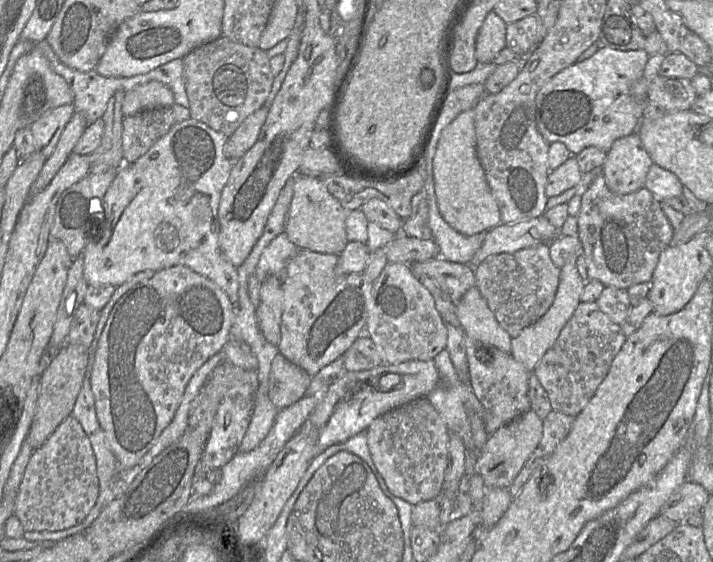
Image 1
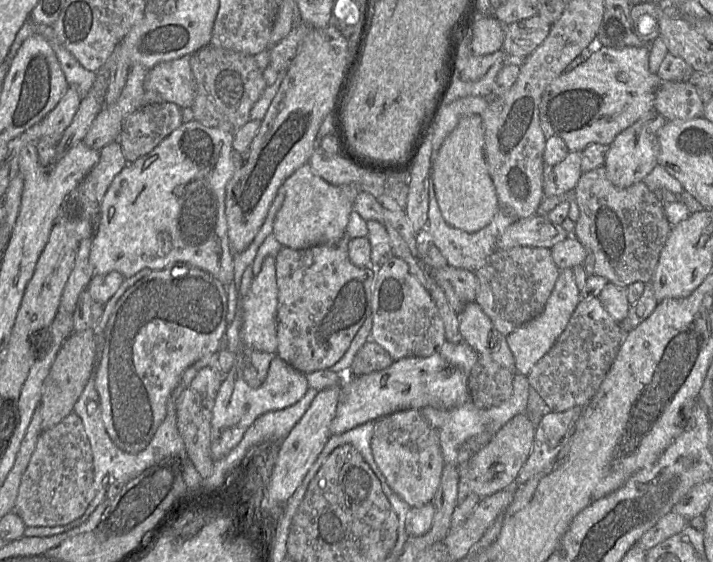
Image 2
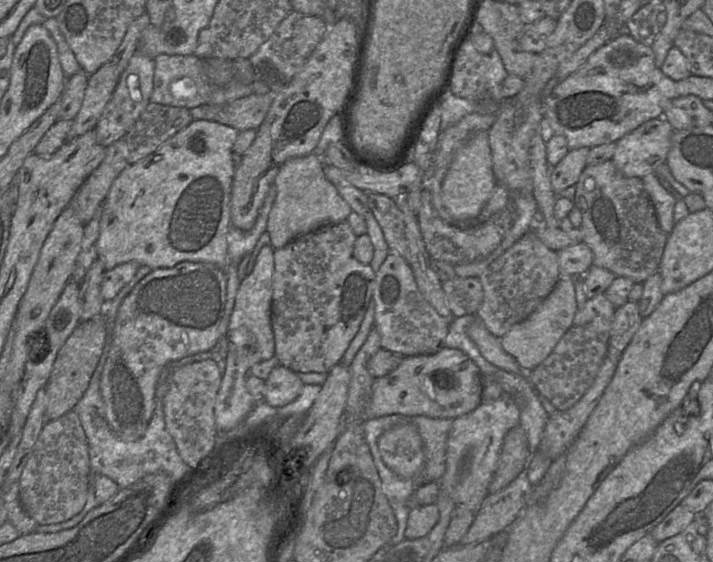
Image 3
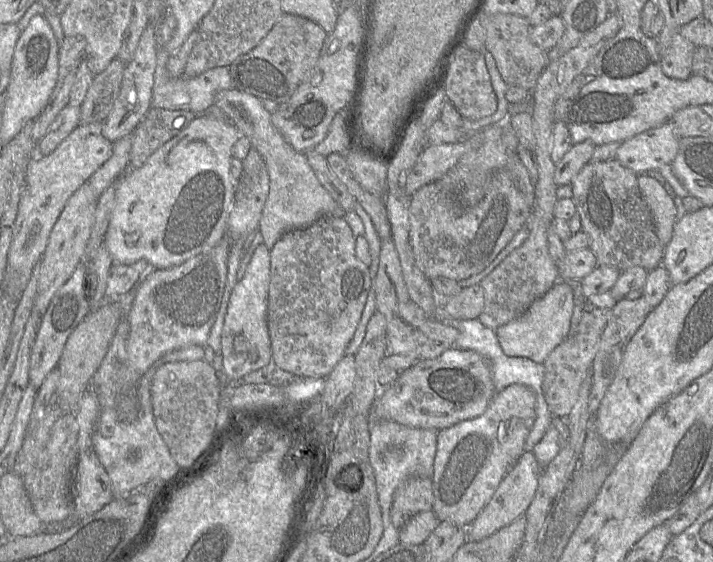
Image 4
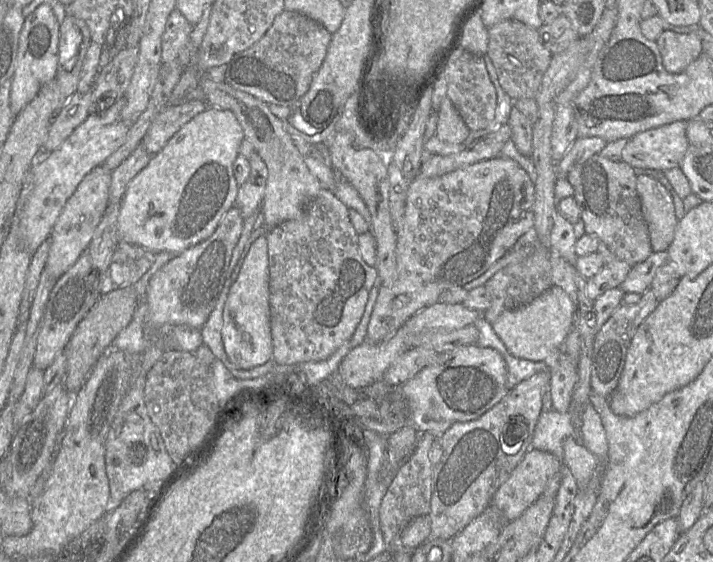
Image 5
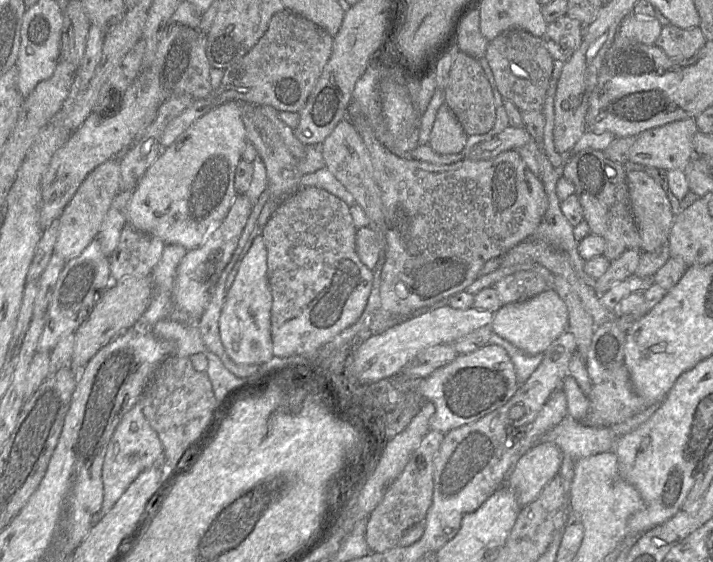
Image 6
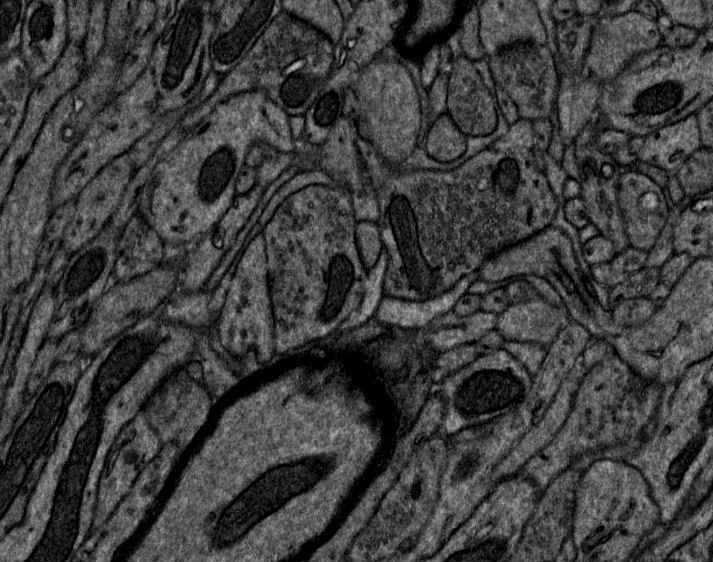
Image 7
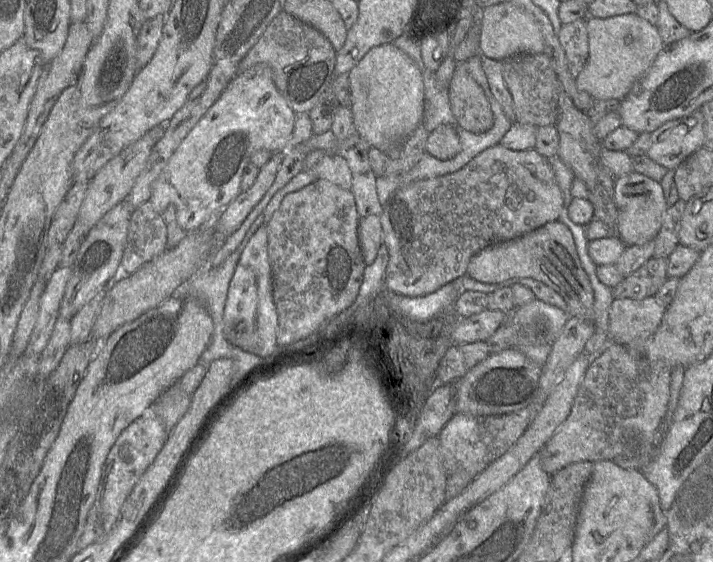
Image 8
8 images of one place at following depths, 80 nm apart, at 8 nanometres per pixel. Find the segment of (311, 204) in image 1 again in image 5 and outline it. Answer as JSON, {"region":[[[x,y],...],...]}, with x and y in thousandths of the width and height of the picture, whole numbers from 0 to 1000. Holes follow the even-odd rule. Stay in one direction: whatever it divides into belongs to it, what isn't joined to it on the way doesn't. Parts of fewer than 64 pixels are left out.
{"region":[[[289,130],[282,137],[279,155],[293,190],[321,196],[330,205],[341,230],[342,247],[352,253],[356,269],[373,292],[376,315],[366,375],[374,411],[400,393],[422,386],[428,363],[447,343],[452,329],[426,290],[408,242],[400,233],[398,215],[380,201],[374,183],[314,146],[300,146]]]}

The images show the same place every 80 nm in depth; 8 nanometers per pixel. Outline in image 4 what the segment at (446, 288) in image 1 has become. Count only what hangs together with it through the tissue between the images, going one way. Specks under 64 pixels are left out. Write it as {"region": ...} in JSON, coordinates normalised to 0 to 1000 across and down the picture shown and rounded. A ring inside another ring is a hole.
{"region":[[[673,505],[648,512],[644,523],[620,541],[638,571],[668,568],[679,548],[679,516]]]}

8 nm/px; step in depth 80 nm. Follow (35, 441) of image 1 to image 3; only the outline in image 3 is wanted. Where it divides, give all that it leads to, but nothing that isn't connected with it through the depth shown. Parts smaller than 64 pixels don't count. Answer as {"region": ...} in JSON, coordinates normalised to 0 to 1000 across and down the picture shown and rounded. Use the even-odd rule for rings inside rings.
{"region":[[[144,557],[122,571],[115,571],[94,601],[81,626],[72,665],[62,689],[66,701],[63,733],[66,749],[77,747],[102,731],[125,685],[151,603],[153,578]]]}

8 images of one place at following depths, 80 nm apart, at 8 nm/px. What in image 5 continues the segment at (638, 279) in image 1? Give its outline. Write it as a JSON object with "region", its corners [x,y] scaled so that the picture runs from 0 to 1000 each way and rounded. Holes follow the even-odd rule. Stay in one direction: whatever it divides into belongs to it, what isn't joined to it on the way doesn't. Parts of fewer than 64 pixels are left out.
{"region":[[[839,272],[805,294],[794,317],[804,331],[820,415],[839,423],[837,450],[849,468],[874,464],[888,475],[916,450],[886,295],[872,285],[857,286]]]}

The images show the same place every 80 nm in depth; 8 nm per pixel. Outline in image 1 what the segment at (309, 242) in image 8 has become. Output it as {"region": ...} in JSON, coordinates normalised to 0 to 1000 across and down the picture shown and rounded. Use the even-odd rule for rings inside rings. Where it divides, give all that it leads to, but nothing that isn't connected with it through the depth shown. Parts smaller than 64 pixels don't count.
{"region":[[[419,445],[393,493],[397,555],[388,617],[436,671],[487,625],[516,564],[523,502],[509,486],[473,489],[473,468],[473,452]]]}

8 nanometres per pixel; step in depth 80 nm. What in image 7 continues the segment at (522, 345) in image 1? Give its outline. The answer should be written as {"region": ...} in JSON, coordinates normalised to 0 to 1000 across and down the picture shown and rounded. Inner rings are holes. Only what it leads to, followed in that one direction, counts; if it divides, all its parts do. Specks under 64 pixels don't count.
{"region":[[[753,527],[739,537],[715,541],[707,555],[700,559],[696,587],[710,607],[750,610],[767,619],[797,569],[794,548],[777,546]]]}

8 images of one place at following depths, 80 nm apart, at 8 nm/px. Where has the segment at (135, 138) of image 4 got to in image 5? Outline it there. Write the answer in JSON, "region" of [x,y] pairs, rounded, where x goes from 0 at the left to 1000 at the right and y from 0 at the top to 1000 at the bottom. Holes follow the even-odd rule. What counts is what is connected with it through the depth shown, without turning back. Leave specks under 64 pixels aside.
{"region":[[[279,176],[251,187],[234,187],[220,203],[198,254],[212,276],[220,274],[245,237],[290,190],[290,181]]]}

